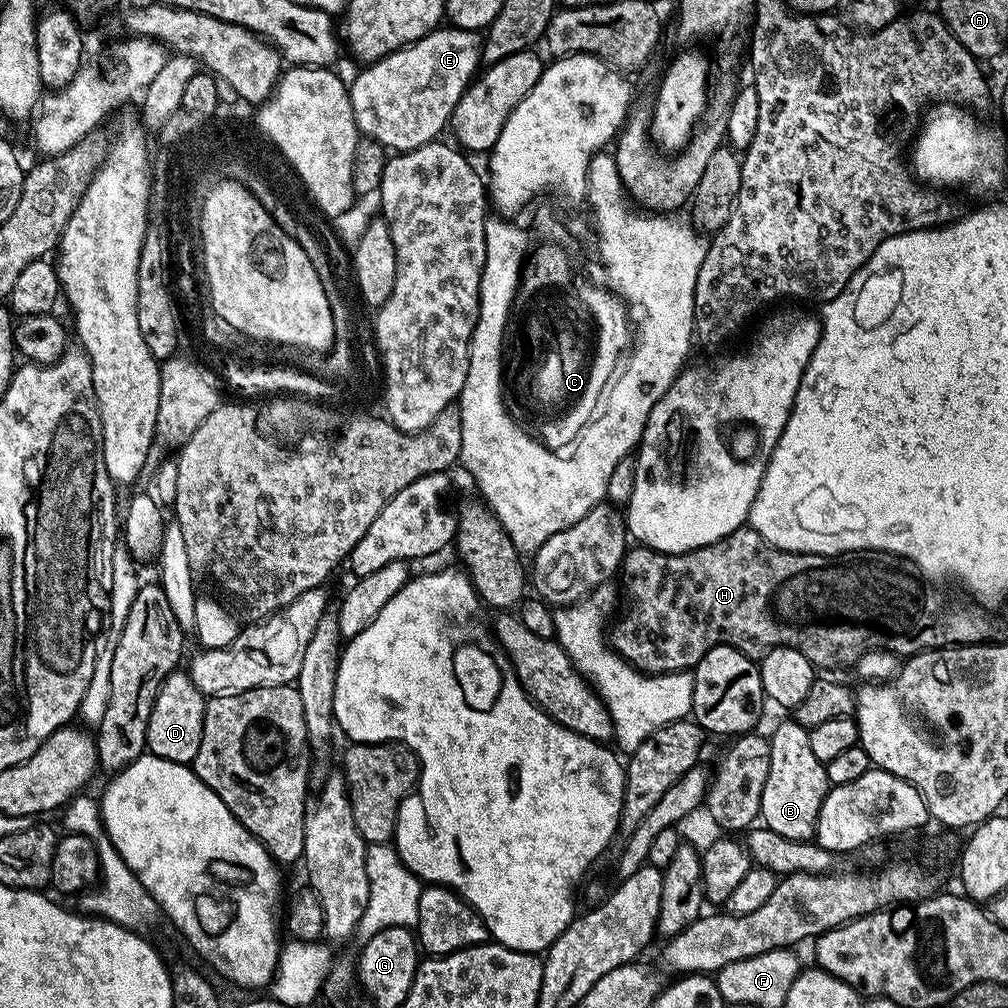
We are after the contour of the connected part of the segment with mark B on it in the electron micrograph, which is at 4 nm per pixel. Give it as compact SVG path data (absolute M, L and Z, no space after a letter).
M788 718L768 736L770 746L770 774L762 790L760 820L763 827L791 840L812 840L816 835L818 814L828 789L828 769L810 747L809 729L794 718Z

